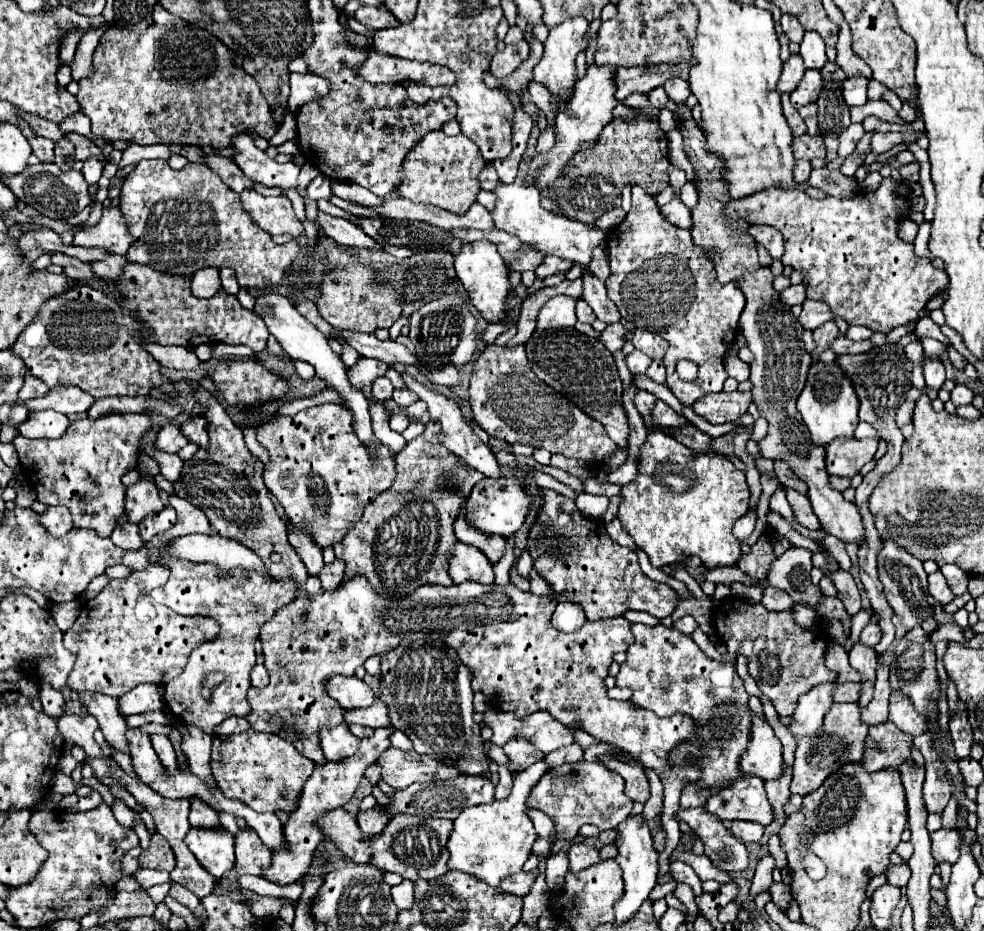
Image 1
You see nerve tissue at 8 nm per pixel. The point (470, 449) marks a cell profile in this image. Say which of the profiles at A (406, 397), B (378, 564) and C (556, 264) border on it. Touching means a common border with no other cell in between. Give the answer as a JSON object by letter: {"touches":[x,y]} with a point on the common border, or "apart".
{"A":{"touches":[413,392]},"B":{"touches":[454,453]},"C":"apart"}

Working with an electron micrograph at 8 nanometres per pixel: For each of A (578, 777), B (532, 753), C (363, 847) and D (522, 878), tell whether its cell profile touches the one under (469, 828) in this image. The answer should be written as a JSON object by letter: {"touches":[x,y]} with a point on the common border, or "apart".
{"A":{"touches":[532,787]},"B":{"touches":[529,766]},"C":{"touches":[446,846]},"D":{"touches":[509,875]}}

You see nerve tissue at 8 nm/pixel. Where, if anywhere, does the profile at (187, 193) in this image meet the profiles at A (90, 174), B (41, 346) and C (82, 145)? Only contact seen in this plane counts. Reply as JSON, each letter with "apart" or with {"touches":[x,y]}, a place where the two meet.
{"A":"apart","B":{"touches":[159,270]},"C":"apart"}

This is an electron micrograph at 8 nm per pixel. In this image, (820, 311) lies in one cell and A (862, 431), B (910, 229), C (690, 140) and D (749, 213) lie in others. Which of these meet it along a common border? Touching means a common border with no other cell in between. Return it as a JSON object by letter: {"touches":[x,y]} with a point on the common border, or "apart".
{"A":"apart","B":"apart","C":{"touches":[800,323]},"D":{"touches":[822,301]}}

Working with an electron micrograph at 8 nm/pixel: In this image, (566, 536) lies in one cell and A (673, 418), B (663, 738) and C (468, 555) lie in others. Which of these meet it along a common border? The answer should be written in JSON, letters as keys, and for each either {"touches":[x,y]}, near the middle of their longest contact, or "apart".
{"A":"apart","B":{"touches":[604,619]},"C":"apart"}

